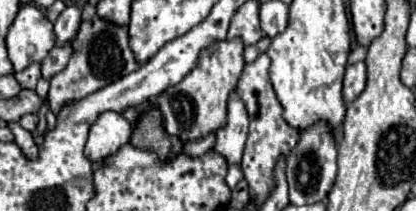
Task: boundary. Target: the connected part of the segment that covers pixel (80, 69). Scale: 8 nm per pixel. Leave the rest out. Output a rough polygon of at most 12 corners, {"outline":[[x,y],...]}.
{"outline":[[81,21],[47,97],[63,105],[139,67],[125,27]]}

